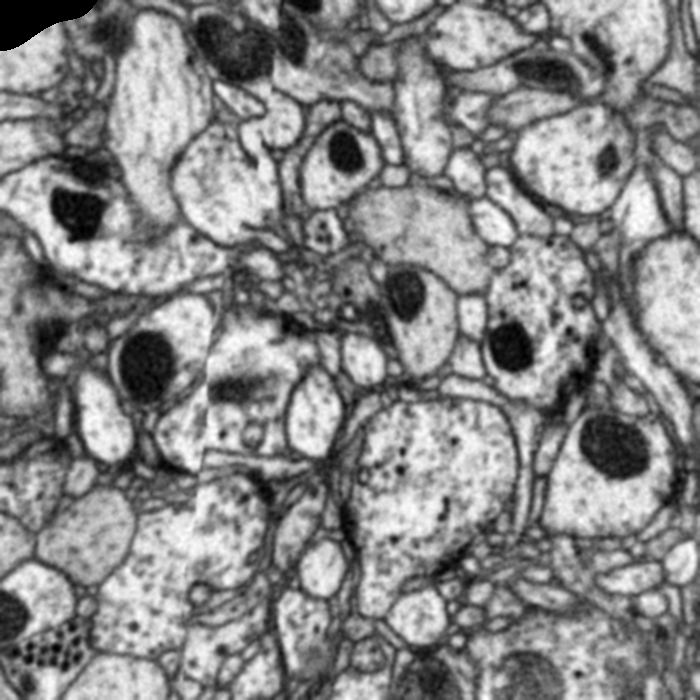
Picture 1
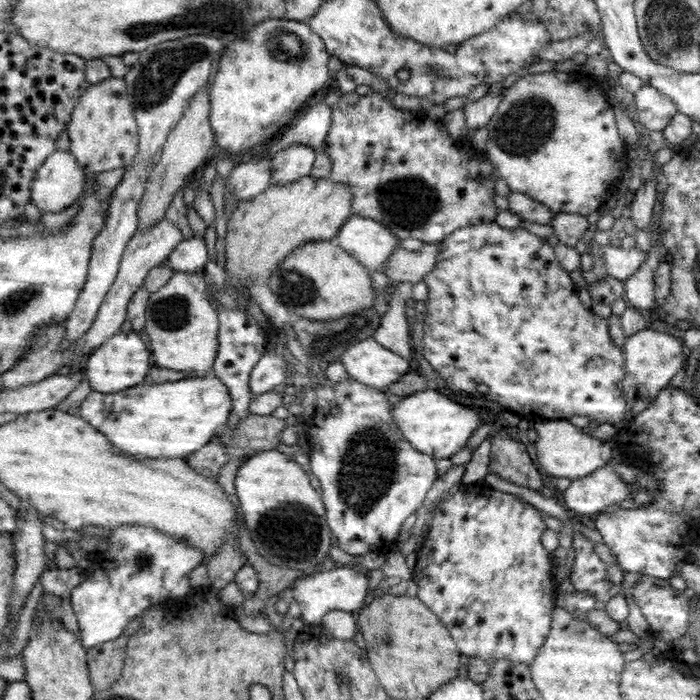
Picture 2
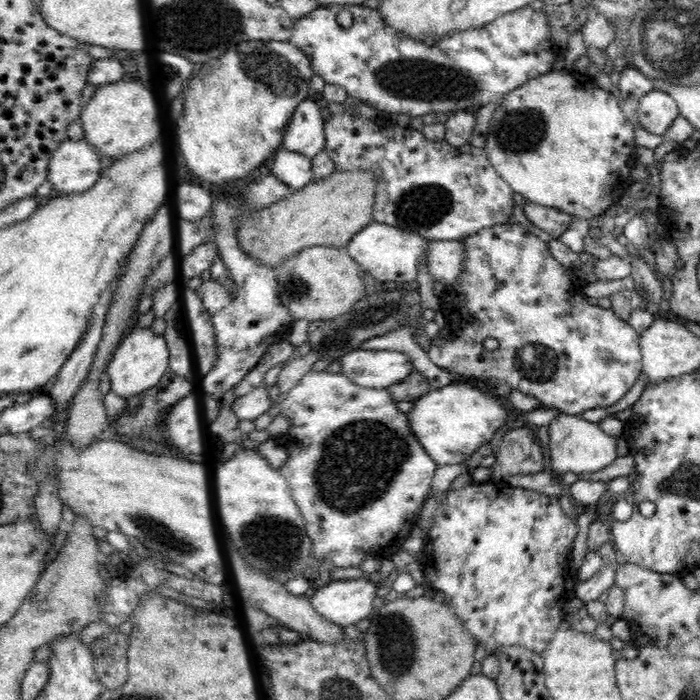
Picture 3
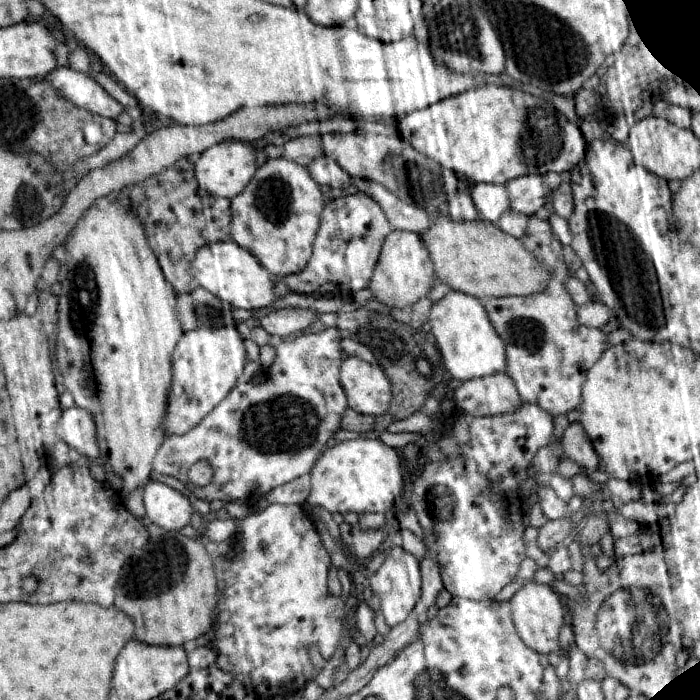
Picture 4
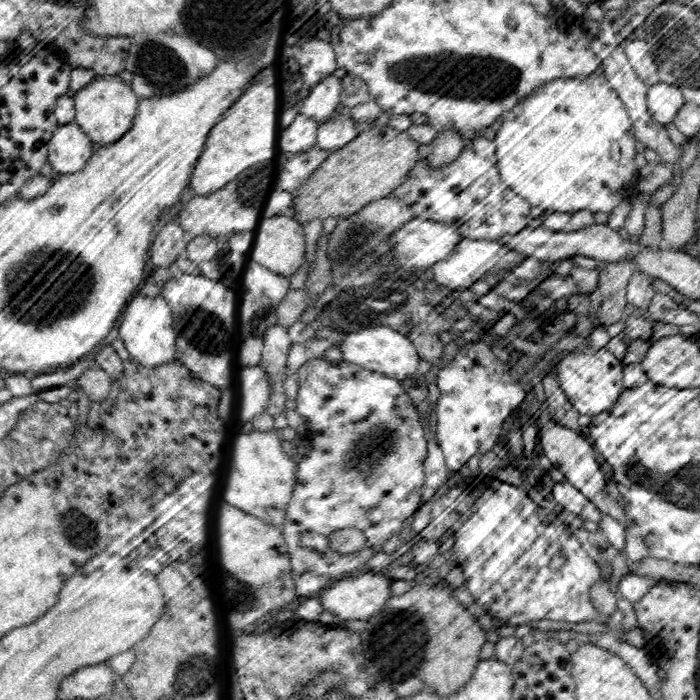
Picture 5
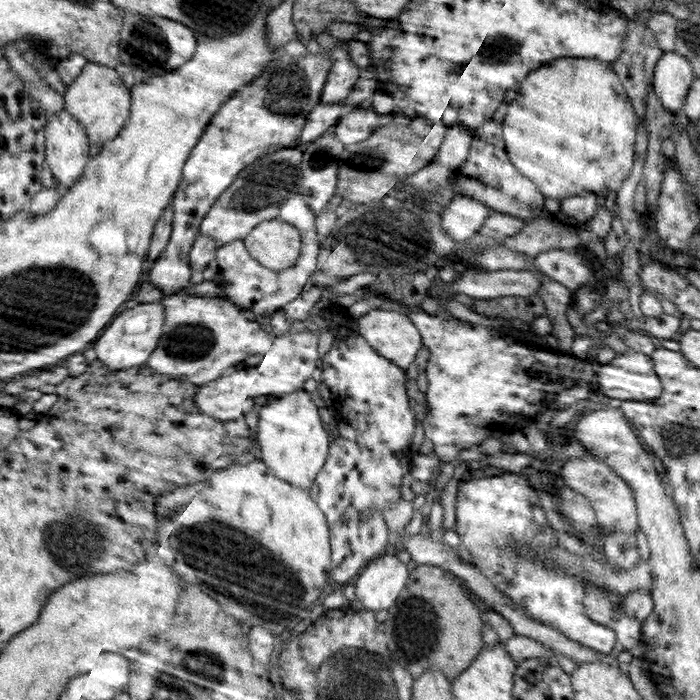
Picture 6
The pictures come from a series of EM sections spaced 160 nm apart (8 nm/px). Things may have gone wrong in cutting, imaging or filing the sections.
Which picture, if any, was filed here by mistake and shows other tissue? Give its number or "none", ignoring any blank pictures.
none

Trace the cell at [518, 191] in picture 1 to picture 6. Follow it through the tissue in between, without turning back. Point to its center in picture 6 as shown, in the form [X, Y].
[342, 77]

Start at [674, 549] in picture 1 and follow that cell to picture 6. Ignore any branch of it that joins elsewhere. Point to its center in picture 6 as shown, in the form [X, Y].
[672, 77]

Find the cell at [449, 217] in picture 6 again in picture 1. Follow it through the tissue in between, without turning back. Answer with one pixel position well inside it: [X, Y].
[471, 318]

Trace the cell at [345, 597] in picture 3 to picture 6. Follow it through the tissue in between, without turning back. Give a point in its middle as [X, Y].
[380, 583]

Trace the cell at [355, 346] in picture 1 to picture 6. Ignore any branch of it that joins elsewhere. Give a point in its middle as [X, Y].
[391, 334]

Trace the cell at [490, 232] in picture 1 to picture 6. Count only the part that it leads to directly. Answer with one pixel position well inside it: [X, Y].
[322, 119]

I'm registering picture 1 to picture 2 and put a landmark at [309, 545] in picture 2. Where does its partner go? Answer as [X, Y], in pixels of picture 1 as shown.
[149, 394]

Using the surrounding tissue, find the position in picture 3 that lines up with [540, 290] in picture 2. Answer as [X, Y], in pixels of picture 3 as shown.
[545, 287]

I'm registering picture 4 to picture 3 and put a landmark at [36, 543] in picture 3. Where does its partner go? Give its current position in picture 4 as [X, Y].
[4, 203]

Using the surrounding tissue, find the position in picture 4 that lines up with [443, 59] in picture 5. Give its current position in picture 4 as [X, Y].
[639, 259]

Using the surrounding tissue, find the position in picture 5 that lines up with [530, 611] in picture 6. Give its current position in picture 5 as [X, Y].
[530, 608]

